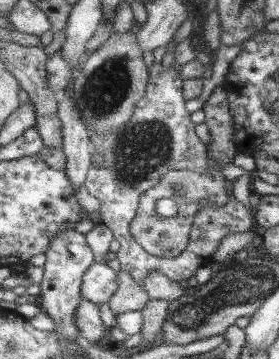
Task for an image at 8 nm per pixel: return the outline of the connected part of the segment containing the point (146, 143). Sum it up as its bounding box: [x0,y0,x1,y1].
[84,62,254,286]

